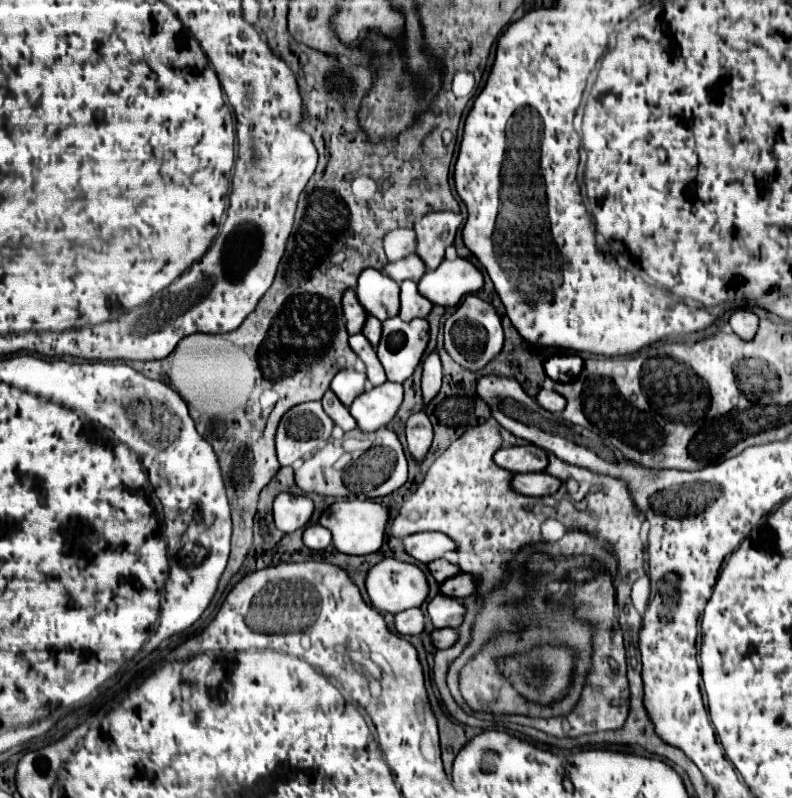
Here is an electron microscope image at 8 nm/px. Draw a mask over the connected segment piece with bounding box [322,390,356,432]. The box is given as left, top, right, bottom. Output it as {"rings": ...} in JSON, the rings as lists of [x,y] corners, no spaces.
{"rings":[[[328,390],[328,392],[324,394],[324,398],[322,398],[322,406],[324,406],[326,414],[328,414],[344,432],[356,428],[356,420],[352,418],[350,410],[348,410],[330,390]]]}

